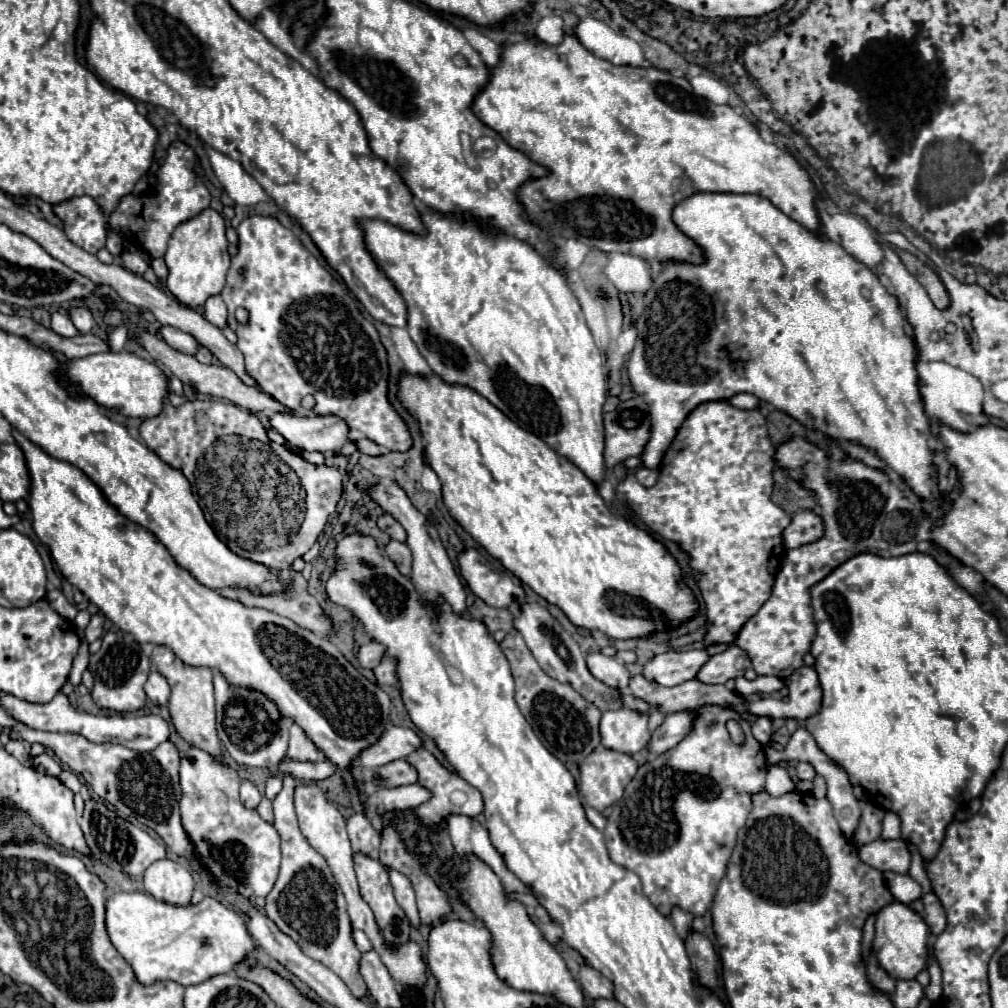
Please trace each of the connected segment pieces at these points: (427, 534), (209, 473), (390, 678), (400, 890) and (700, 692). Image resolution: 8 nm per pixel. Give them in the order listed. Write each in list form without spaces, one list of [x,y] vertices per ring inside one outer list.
[[[393,482],[391,486],[385,484],[375,484],[371,488],[367,488],[367,494],[371,496],[371,500],[375,504],[379,504],[387,514],[391,514],[405,530],[407,530],[407,546],[413,552],[413,570],[411,570],[411,580],[417,588],[417,592],[425,598],[435,602],[437,596],[445,596],[445,600],[451,604],[453,612],[465,612],[465,590],[463,584],[455,572],[453,562],[449,560],[445,546],[439,540],[437,530],[427,522],[427,518],[411,504],[407,492]]]
[[[187,400],[179,408],[165,404],[159,416],[143,420],[139,432],[143,442],[165,464],[183,472],[193,488],[195,500],[205,514],[205,520],[231,548],[231,552],[251,562],[263,564],[275,574],[281,574],[283,564],[291,566],[317,542],[341,498],[343,486],[337,468],[329,468],[325,464],[319,464],[315,468],[315,464],[303,460],[287,446],[271,442],[259,418],[253,412],[243,410],[231,402]]]
[[[381,660],[381,664],[373,668],[373,674],[375,674],[379,686],[395,686],[397,684],[395,662],[393,660]]]
[[[389,870],[389,878],[391,878],[391,886],[393,886],[393,892],[395,892],[395,900],[397,904],[403,908],[411,928],[419,928],[419,916],[417,916],[417,904],[415,904],[415,892],[413,892],[413,886],[411,882],[395,872],[395,870]]]
[[[633,676],[629,682],[629,690],[633,696],[645,700],[651,706],[659,706],[665,712],[681,712],[681,710],[697,710],[705,704],[741,704],[741,696],[729,692],[725,686],[709,686],[699,680],[687,680],[673,688],[663,688],[655,682],[647,682],[643,676]]]

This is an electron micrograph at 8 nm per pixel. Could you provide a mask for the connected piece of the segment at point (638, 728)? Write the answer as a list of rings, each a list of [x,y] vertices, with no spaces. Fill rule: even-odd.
[[[619,708],[609,710],[601,718],[601,744],[605,748],[635,754],[643,750],[651,740],[649,732],[649,716],[631,710]]]

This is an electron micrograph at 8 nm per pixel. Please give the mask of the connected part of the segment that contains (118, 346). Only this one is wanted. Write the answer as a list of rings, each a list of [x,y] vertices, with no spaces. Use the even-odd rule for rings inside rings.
[[[124,322],[121,326],[115,328],[108,336],[107,342],[112,347],[112,352],[120,352],[124,349],[128,339],[128,322]]]

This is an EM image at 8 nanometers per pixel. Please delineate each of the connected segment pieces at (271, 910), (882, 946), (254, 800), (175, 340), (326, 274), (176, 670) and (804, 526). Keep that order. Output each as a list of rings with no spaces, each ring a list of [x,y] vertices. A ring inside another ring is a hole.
[[[291,776],[283,778],[283,790],[273,800],[273,812],[275,812],[275,830],[281,836],[281,872],[273,886],[273,890],[267,894],[265,902],[265,914],[269,920],[277,924],[277,928],[291,936],[301,950],[333,970],[353,992],[355,998],[363,998],[367,994],[367,984],[363,976],[359,974],[361,964],[361,952],[357,950],[353,938],[351,938],[351,920],[345,910],[345,896],[339,892],[339,884],[335,884],[335,878],[331,876],[331,868],[327,868],[327,862],[311,844],[307,844],[307,838],[303,836],[297,816],[295,816],[295,794],[297,782]]]
[[[893,902],[877,912],[875,922],[875,940],[873,940],[873,952],[877,956],[879,966],[895,980],[913,980],[923,968],[927,968],[927,938],[929,928],[925,920],[911,912],[905,904]]]
[[[243,780],[241,782],[241,802],[247,806],[247,808],[257,808],[259,802],[261,802],[261,794],[259,790],[255,788],[255,784],[251,784],[249,780]]]
[[[163,326],[163,328],[159,330],[159,334],[163,336],[163,340],[165,340],[171,348],[175,348],[175,350],[179,350],[179,352],[183,352],[183,354],[195,356],[197,350],[199,350],[199,342],[197,342],[191,334],[183,332],[183,330],[177,330],[177,328],[173,328],[173,326]]]
[[[249,216],[239,224],[237,234],[239,250],[231,258],[227,286],[223,288],[221,298],[227,304],[227,324],[239,338],[237,348],[245,356],[247,372],[269,396],[301,416],[335,414],[343,418],[351,430],[361,432],[381,448],[391,452],[407,452],[413,444],[411,434],[401,414],[389,404],[387,398],[387,350],[379,340],[373,322],[361,314],[349,290],[327,268],[323,268],[309,250],[305,254],[305,246],[299,242],[299,238],[289,228],[281,226],[279,220],[271,216]],[[241,268],[245,268],[245,276],[239,276]],[[237,308],[245,308],[249,312],[247,326],[241,326],[235,320]],[[305,394],[315,396],[317,404],[313,410],[301,408],[301,398]]]
[[[155,646],[151,654],[151,662],[157,668],[157,672],[167,678],[171,686],[169,712],[179,736],[187,740],[191,746],[197,746],[209,752],[213,758],[221,760],[221,742],[215,732],[215,704],[213,704],[213,684],[211,684],[213,670],[183,664],[167,646]]]
[[[801,510],[793,514],[791,524],[783,530],[785,548],[799,548],[803,544],[815,542],[823,534],[823,522],[811,510]]]

